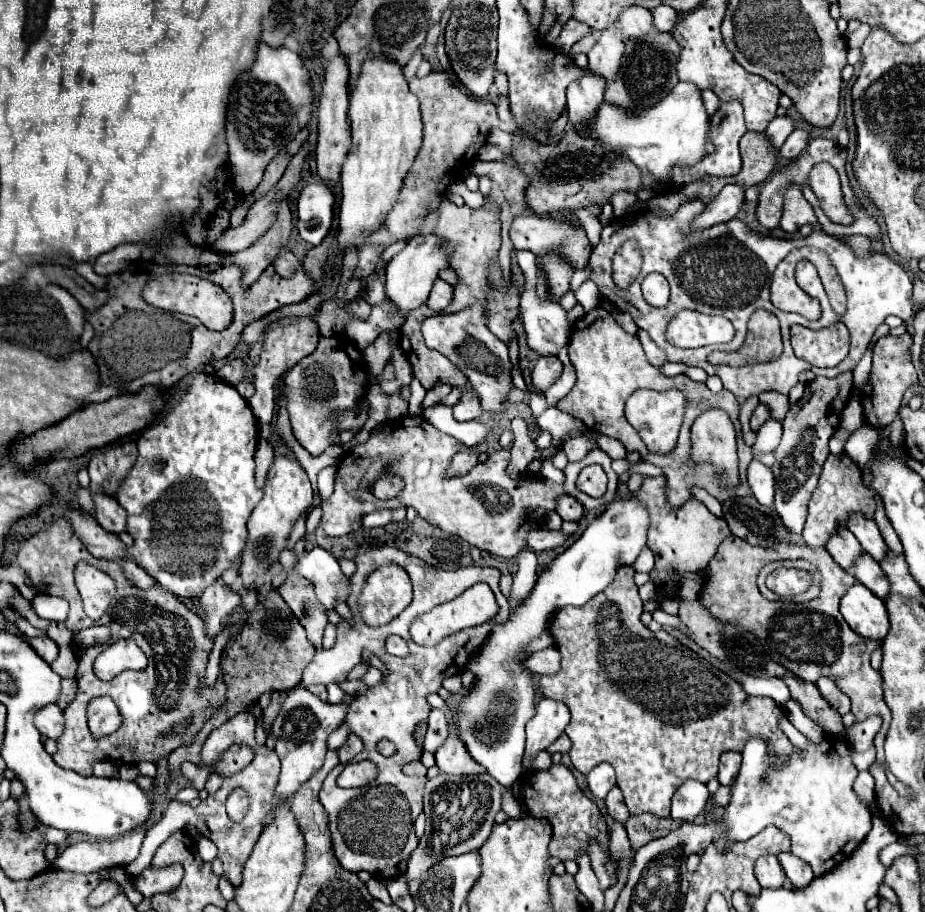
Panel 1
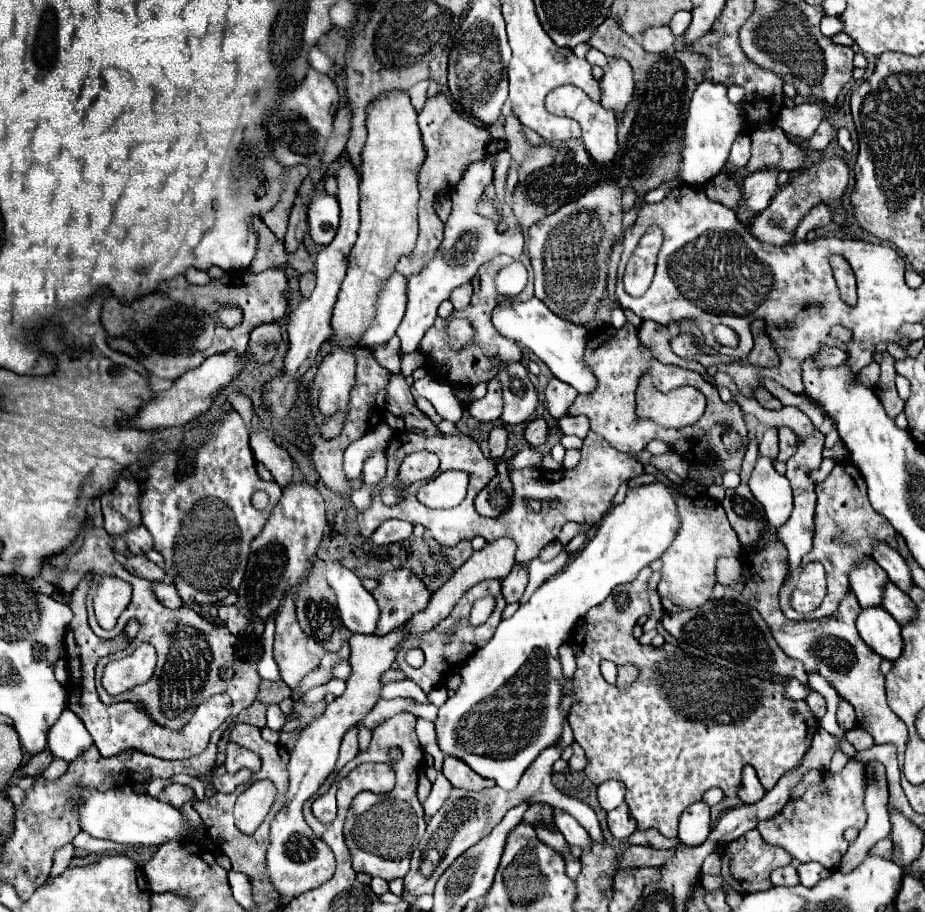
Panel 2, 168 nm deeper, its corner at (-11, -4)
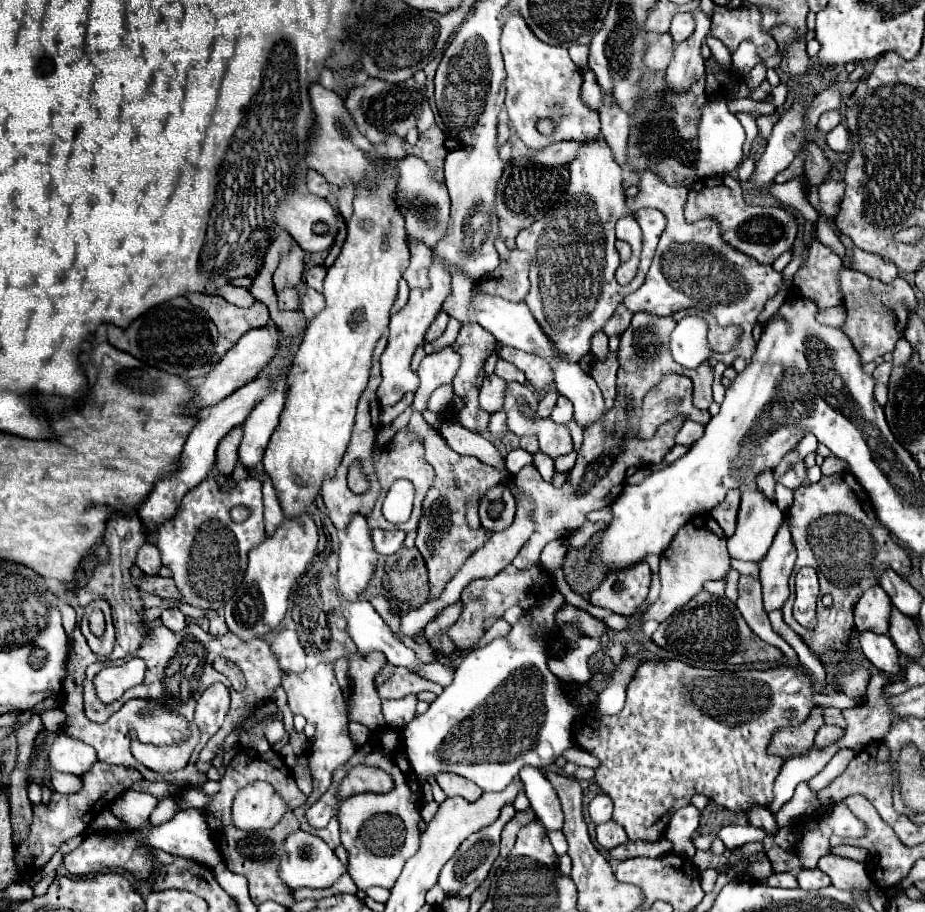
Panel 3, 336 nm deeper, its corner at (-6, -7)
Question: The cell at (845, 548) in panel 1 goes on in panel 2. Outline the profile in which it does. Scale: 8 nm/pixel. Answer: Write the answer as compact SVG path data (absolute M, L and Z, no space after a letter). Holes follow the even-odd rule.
M865 558L851 570L849 582L851 590L857 594L857 600L863 608L879 606L883 586L887 582L887 572L873 558Z

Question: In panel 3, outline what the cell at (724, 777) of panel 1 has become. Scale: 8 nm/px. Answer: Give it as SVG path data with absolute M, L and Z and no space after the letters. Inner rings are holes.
M758 805L756 807L750 807L748 809L748 815L750 815L750 825L764 829L768 835L774 835L776 819L774 819L774 815L766 807L758 807Z

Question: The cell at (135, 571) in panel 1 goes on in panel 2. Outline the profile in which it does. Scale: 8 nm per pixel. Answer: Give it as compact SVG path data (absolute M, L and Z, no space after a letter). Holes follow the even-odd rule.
M155 582L153 584L153 592L159 598L159 602L163 606L167 606L167 608L179 608L179 606L183 606L183 602L181 602L175 586L169 584L169 582Z

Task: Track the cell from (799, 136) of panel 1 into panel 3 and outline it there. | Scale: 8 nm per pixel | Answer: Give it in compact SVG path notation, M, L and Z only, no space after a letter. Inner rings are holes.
M838 109L826 111L826 113L822 113L822 117L820 117L820 121L818 121L818 129L824 131L824 133L828 133L828 131L832 131L840 121L842 121L842 115L840 115Z

